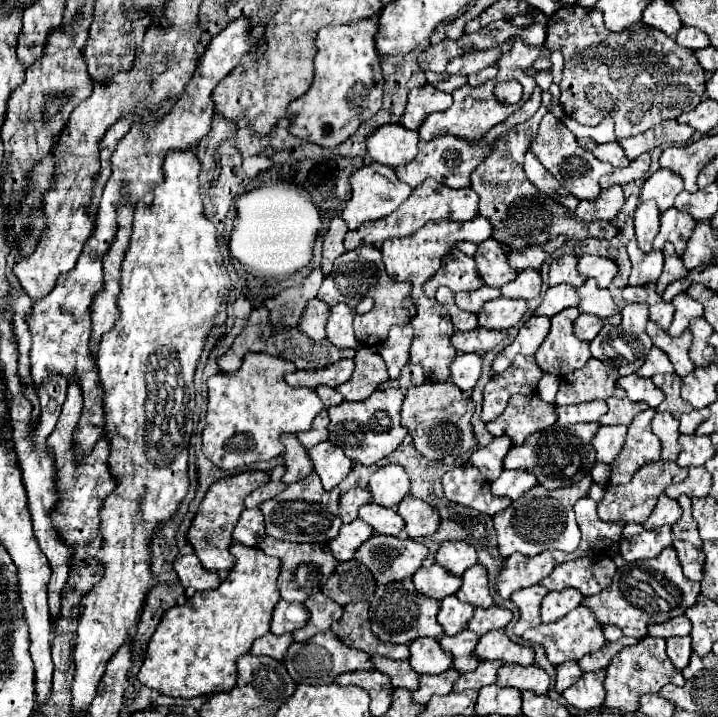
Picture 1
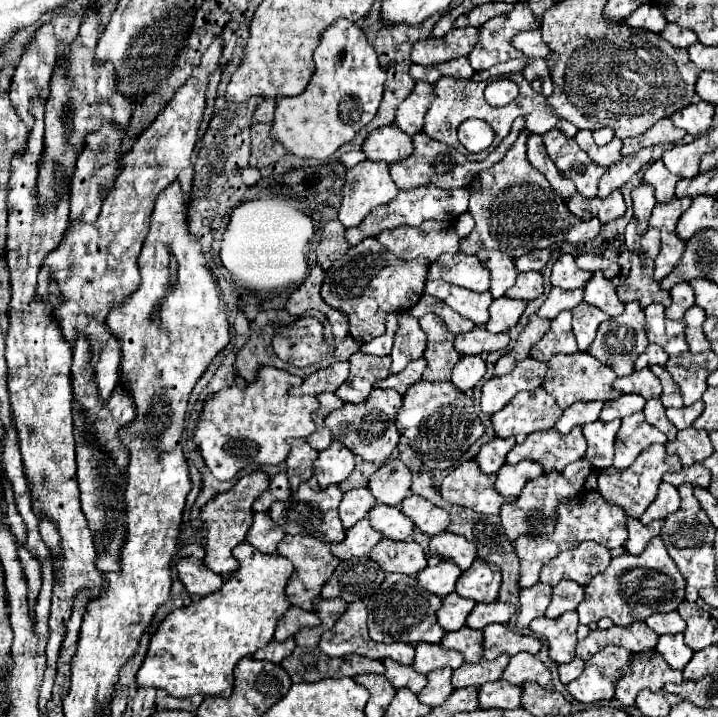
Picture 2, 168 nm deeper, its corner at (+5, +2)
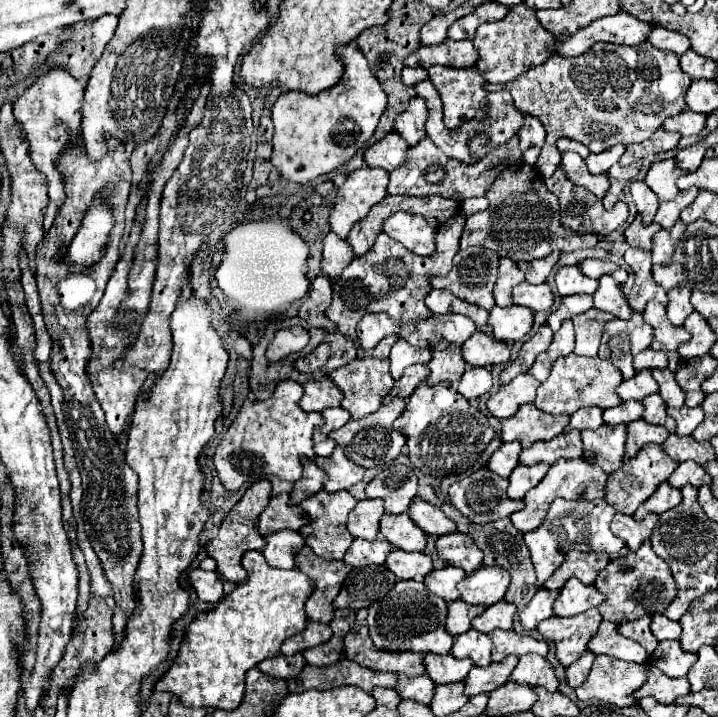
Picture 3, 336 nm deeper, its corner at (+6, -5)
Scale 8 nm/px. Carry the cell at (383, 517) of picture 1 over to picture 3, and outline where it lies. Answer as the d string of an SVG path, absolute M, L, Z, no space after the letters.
M384 514L380 518L380 536L392 546L408 552L422 552L426 546L426 534L406 514Z

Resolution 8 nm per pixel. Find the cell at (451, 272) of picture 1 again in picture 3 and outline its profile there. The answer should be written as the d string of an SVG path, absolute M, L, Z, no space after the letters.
M472 246L460 250L454 256L454 264L448 276L432 280L434 288L450 290L454 296L468 300L484 310L494 306L492 288L498 276L498 256L492 250Z

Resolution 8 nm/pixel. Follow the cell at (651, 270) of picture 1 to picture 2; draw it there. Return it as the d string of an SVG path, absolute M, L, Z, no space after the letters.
M631 219L629 225L625 227L623 239L625 239L625 245L629 249L633 249L637 253L645 253L651 259L655 259L659 253L659 229L649 227L645 233L637 233L637 221L635 219Z

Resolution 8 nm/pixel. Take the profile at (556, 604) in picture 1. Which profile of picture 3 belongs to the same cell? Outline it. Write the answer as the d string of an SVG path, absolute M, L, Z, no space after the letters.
M570 578L554 602L554 614L564 618L576 616L590 608L596 608L602 602L604 602L604 596L594 586L586 586L580 580Z

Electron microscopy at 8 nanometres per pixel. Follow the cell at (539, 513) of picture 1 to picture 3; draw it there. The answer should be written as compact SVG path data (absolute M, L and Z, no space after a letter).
M584 458L558 460L556 464L550 466L548 474L540 480L540 484L526 492L526 496L524 496L524 504L526 504L526 506L524 506L522 510L514 512L514 514L510 516L510 520L512 520L514 528L520 530L522 534L532 532L532 530L536 530L536 528L544 522L552 500L556 500L556 498L560 498L560 496L564 496L566 500L580 500L582 496L584 496L584 498L604 498L606 478L608 478L608 476L606 476L604 472L600 472L600 468L596 468L594 464L588 464Z

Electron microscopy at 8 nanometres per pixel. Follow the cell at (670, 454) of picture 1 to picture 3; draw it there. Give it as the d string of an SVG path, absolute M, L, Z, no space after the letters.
M652 394L652 396L648 396L644 402L644 420L648 422L648 424L658 424L658 426L664 426L670 434L674 434L674 430L676 430L676 422L672 420L672 418L668 418L666 416L666 404L664 404L664 400L660 398L660 394Z

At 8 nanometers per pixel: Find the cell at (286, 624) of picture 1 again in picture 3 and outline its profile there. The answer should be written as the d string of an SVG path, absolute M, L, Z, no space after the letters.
M308 622L306 628L302 632L298 632L296 636L290 636L288 640L282 642L280 652L290 656L296 652L304 652L306 648L318 646L322 642L326 642L330 638L330 626L328 624L320 624L320 622Z

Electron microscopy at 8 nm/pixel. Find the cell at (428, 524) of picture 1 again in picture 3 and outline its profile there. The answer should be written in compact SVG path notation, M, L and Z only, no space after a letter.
M418 498L412 500L412 504L408 508L408 516L428 536L442 536L442 534L456 532L456 524L450 518L446 518L446 514L442 510L438 510L436 506L432 506L428 502L422 502Z

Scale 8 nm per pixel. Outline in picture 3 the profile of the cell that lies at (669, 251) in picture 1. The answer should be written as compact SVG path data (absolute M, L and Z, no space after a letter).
M678 220L672 226L672 230L668 230L668 232L660 230L654 236L654 248L652 248L652 262L654 264L660 264L660 266L672 264L672 256L676 252L676 244L684 236L684 228L686 228L686 224L682 220Z

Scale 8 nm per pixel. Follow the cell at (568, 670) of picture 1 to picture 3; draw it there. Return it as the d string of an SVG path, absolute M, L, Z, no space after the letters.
M586 650L576 664L572 664L572 666L566 668L566 680L568 680L568 686L570 686L570 688L578 688L578 686L586 680L594 658L596 658L596 656L594 656L590 650Z

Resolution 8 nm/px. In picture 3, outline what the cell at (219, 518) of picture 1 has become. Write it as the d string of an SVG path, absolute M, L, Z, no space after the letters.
M260 480L260 482L252 484L252 486L244 492L242 500L240 500L240 502L228 512L228 516L224 518L224 522L222 522L222 526L220 526L220 530L218 530L218 536L216 536L212 542L206 544L208 556L216 560L216 572L218 572L224 580L228 580L228 582L236 582L236 584L238 584L238 582L244 582L244 580L246 580L246 572L244 572L244 568L242 568L242 564L240 564L242 554L248 552L248 550L260 550L260 548L266 544L266 540L260 536L260 532L258 532L258 528L256 528L256 516L268 506L270 488L272 488L272 486L270 486L268 480Z

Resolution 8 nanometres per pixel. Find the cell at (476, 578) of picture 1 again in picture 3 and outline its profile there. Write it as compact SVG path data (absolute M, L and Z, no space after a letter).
M480 566L460 582L460 598L468 604L492 606L504 598L510 576L500 566Z

